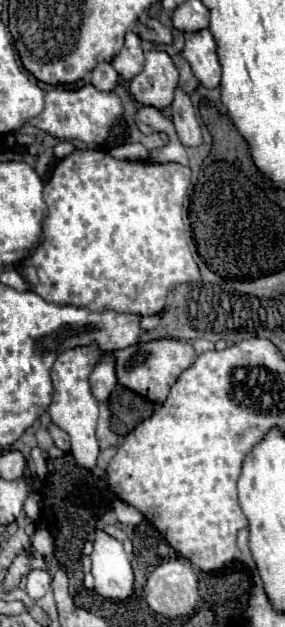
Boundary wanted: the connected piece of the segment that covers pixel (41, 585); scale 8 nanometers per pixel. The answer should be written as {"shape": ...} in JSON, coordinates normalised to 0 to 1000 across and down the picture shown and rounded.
{"shape":[[[116,907],[95,917],[95,949],[123,959],[144,955],[179,936],[179,914],[158,907]]]}

